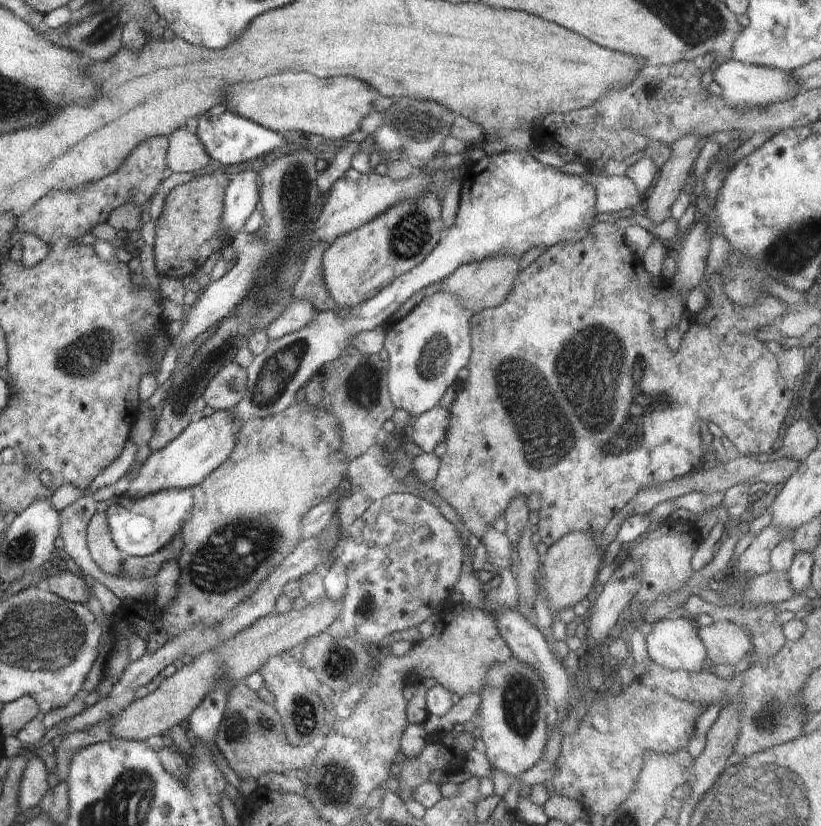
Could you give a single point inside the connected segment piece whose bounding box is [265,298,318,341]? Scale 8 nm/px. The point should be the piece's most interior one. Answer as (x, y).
(298, 313)

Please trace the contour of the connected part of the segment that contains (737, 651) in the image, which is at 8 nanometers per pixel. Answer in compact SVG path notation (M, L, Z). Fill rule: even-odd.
M732 619L714 621L710 626L697 628L697 632L704 643L707 660L714 665L735 665L753 648L742 625Z

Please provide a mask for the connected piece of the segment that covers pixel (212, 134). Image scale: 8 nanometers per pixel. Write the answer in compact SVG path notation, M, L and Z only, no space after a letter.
M220 112L213 116L204 114L204 116L199 116L192 125L193 131L198 135L198 140L204 144L215 166L221 164L232 166L239 162L252 162L286 145L286 138L282 136L282 133L264 128L248 118L240 118L238 114L232 114L232 112Z

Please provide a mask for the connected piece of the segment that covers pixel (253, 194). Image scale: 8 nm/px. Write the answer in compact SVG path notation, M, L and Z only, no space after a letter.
M254 169L245 170L240 172L240 174L234 174L234 178L229 180L228 186L226 187L224 193L224 212L222 212L222 218L220 218L220 224L222 224L222 228L224 228L223 233L230 234L231 240L229 244L232 242L232 238L242 230L243 226L246 224L248 217L257 209L260 202L260 186L257 184L258 172Z

